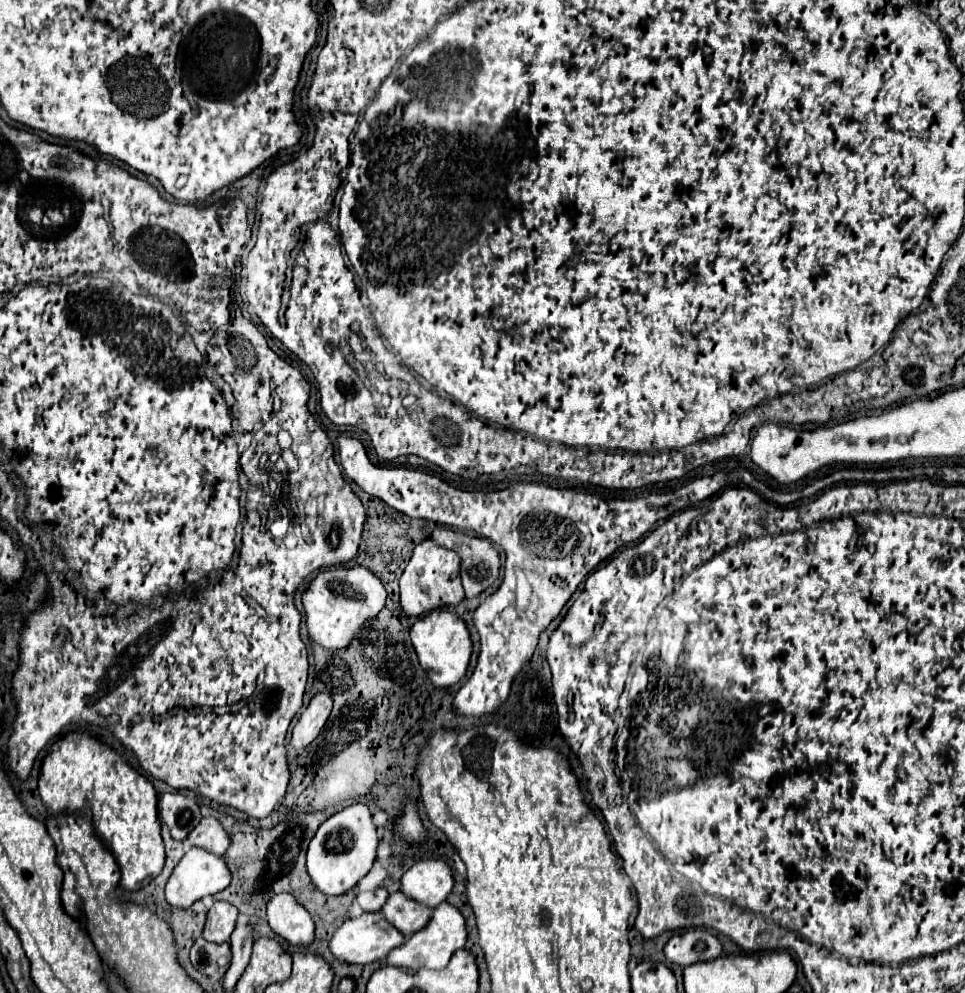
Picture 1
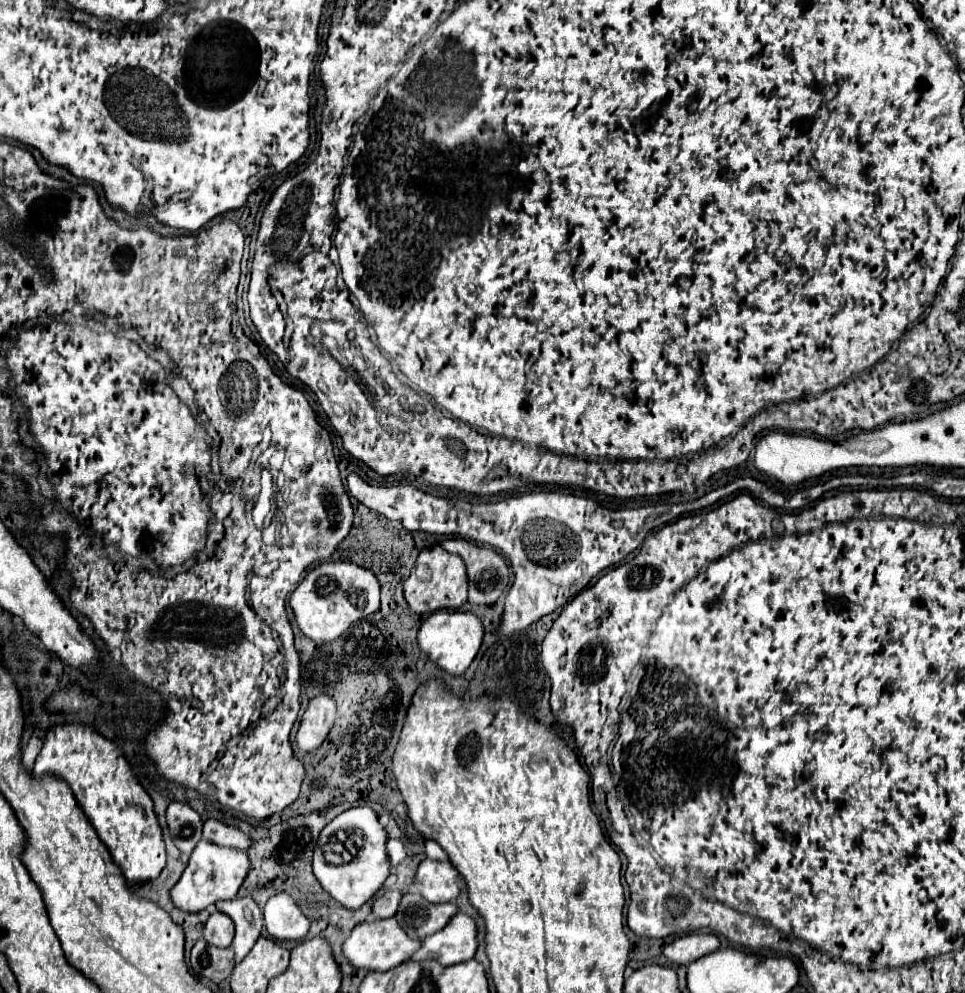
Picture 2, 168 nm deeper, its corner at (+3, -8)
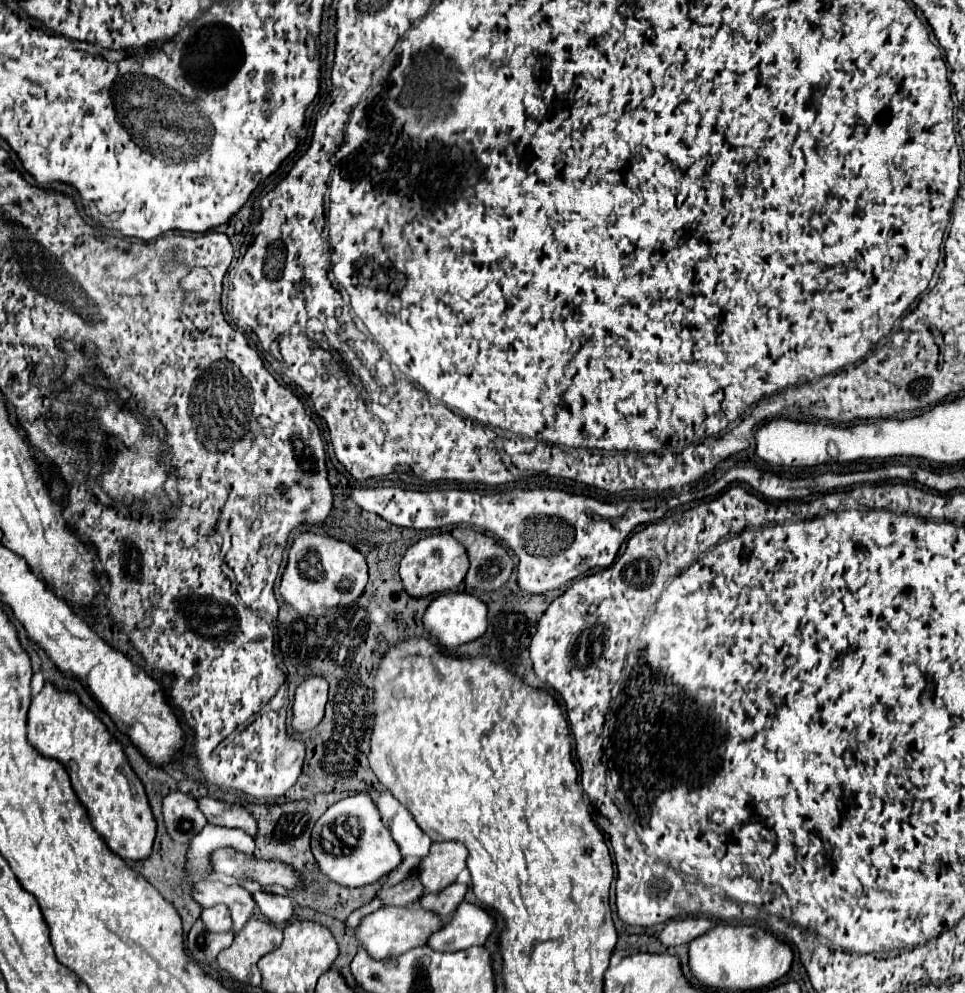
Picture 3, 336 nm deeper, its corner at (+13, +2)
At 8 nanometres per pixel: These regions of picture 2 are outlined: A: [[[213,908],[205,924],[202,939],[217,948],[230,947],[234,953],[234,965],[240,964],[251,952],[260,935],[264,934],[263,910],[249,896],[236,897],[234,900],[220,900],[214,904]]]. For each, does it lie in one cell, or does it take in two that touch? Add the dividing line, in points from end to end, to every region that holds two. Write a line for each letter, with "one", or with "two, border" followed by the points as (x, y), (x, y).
A: two, border (214, 909), (223, 911), (233, 922), (234, 934), (230, 941), (230, 946)

